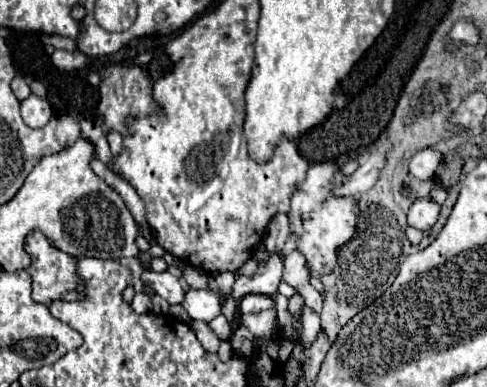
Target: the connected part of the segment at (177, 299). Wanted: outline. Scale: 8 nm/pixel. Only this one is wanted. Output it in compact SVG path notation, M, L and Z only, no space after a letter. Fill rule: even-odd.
M144 271L142 281L148 281L152 289L166 299L170 305L180 305L184 301L184 289L180 287L178 279L172 277L168 271L164 273L154 273L154 271Z

